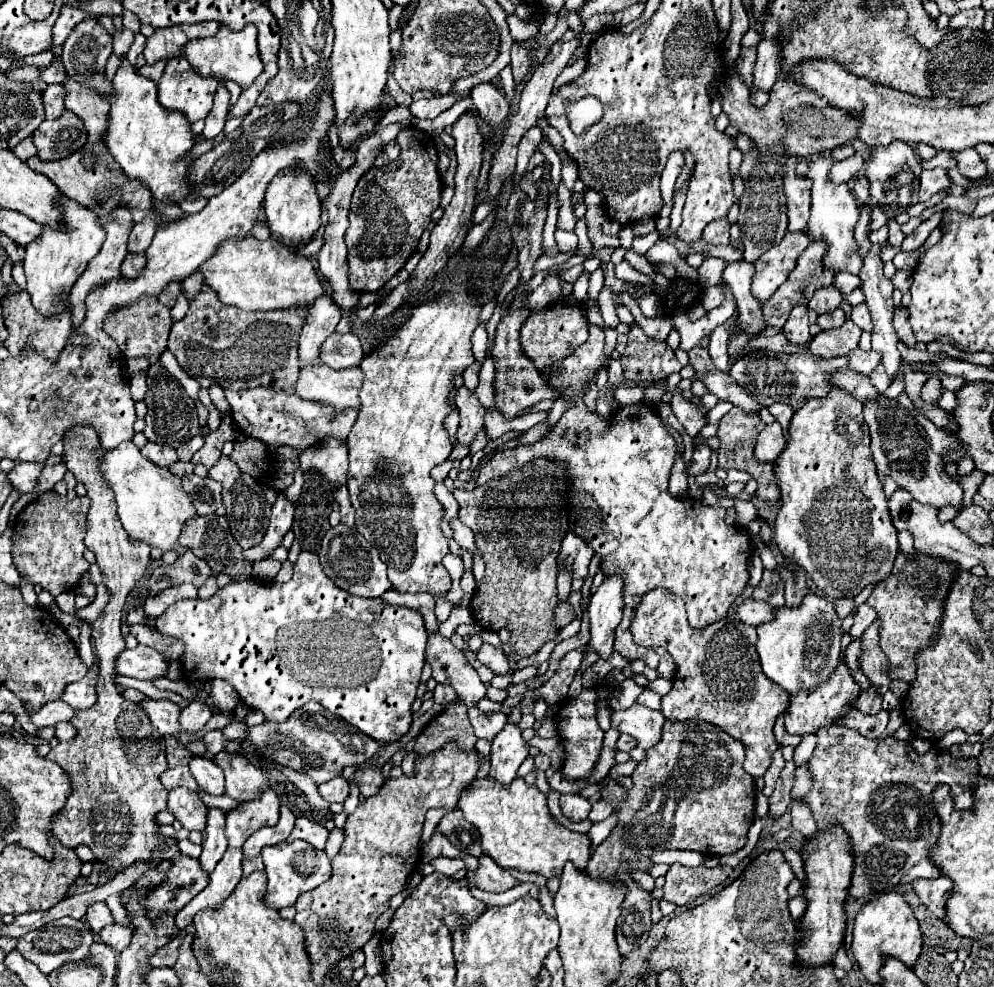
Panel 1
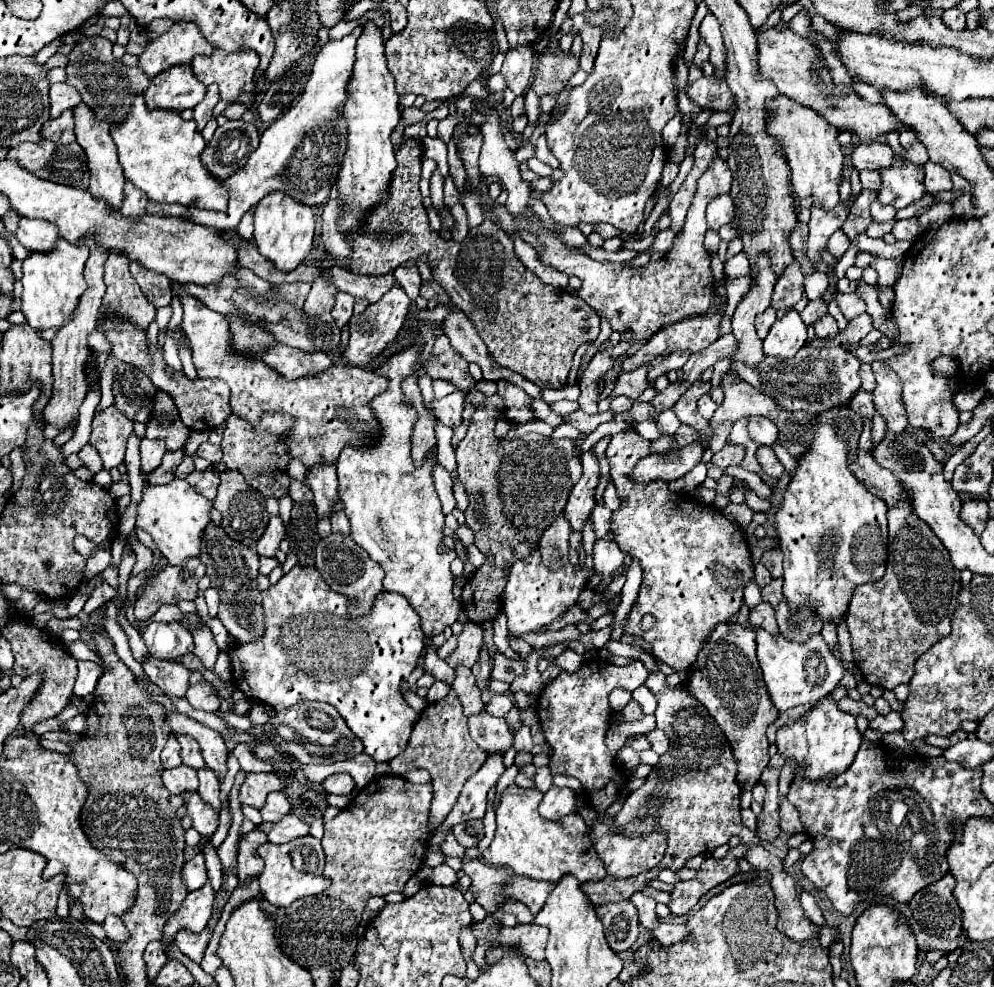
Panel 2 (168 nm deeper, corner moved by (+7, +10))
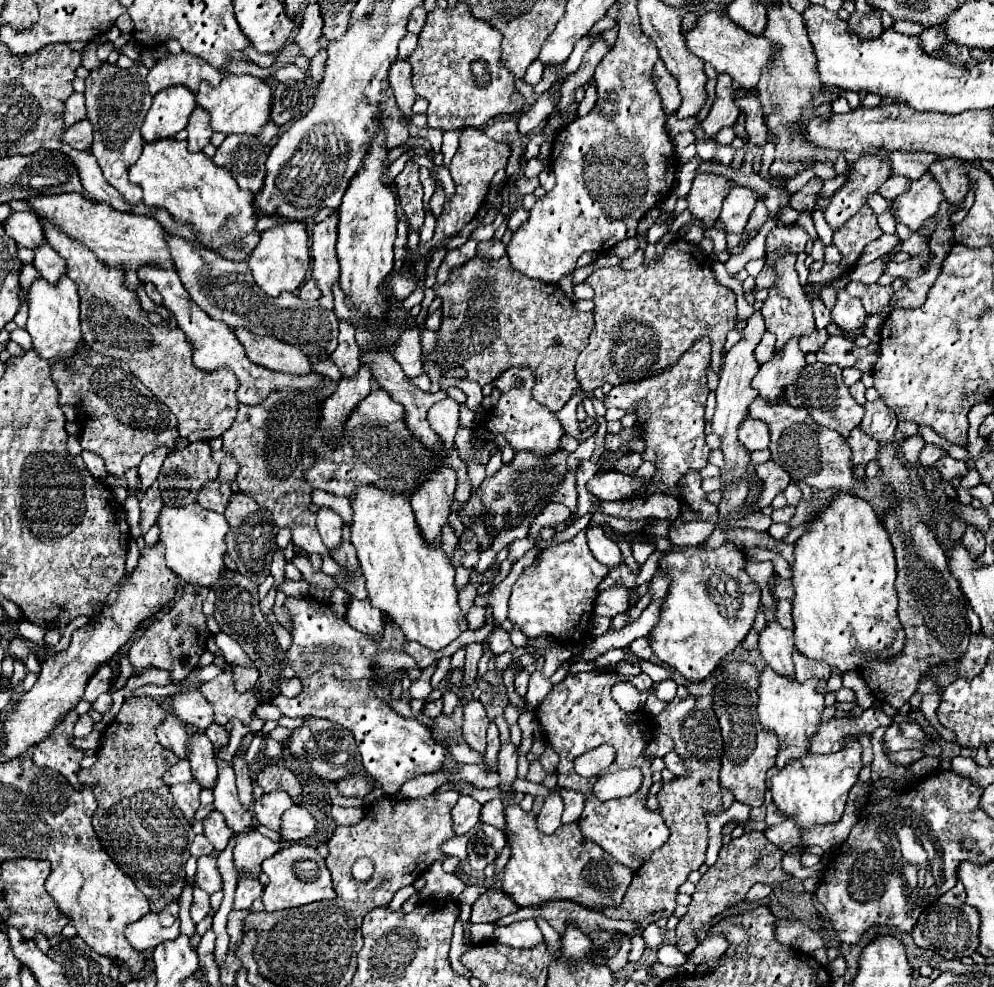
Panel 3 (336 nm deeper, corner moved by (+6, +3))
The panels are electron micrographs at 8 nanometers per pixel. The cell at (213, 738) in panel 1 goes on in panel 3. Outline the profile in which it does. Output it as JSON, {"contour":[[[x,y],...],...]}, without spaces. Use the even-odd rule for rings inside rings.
{"contour":[[[270,764],[256,776],[256,784],[264,790],[264,794],[274,792],[274,790],[284,790],[292,796],[294,804],[302,804],[302,786],[288,768]]]}

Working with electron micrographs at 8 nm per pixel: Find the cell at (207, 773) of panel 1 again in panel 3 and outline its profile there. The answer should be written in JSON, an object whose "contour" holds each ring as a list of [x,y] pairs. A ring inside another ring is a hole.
{"contour":[[[166,714],[166,718],[156,728],[156,736],[164,748],[172,750],[180,758],[186,758],[186,754],[188,754],[188,732],[186,732],[184,724],[174,714]]]}

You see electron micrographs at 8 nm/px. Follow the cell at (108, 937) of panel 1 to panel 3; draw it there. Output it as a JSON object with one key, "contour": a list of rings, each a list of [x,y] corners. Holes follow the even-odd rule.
{"contour":[[[172,902],[160,912],[149,912],[126,928],[126,940],[140,952],[154,950],[166,940],[176,940],[180,934],[179,910],[178,902]]]}

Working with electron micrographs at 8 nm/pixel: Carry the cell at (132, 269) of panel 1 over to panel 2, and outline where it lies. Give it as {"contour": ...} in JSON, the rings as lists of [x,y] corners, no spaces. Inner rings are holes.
{"contour":[[[131,261],[131,275],[139,283],[141,291],[155,307],[163,307],[171,303],[171,279],[159,273],[145,269],[139,261]]]}

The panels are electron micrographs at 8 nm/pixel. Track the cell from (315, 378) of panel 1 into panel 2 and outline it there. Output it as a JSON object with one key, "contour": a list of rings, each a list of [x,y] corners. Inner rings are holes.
{"contour":[[[283,343],[269,349],[263,355],[263,361],[271,365],[287,381],[301,379],[307,375],[321,375],[333,365],[331,355],[327,353],[303,353],[301,349],[287,347]]]}

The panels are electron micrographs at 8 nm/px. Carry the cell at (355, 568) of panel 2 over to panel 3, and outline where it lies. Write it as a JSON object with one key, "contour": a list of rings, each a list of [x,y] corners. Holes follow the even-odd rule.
{"contour":[[[352,598],[348,604],[346,622],[356,628],[358,632],[370,636],[374,642],[378,642],[384,634],[384,620],[382,612],[370,604],[370,600],[356,600]]]}

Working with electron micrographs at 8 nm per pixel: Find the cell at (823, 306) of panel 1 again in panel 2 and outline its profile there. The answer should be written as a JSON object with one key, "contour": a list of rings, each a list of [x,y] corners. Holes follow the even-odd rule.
{"contour":[[[815,299],[815,301],[807,303],[807,307],[801,313],[801,319],[805,321],[805,325],[811,325],[819,317],[823,317],[825,313],[827,313],[827,303],[823,299]]]}

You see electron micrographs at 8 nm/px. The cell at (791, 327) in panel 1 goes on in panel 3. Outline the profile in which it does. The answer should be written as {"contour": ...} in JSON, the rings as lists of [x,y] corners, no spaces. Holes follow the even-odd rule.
{"contour":[[[790,340],[782,352],[776,352],[770,364],[758,370],[756,378],[752,380],[752,388],[762,396],[768,404],[776,404],[782,400],[786,386],[794,384],[804,370],[806,360],[798,348],[798,340]]]}

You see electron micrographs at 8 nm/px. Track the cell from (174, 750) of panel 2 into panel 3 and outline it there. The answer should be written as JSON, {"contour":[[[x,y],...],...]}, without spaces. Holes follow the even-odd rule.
{"contour":[[[180,760],[176,766],[172,766],[172,768],[164,774],[164,782],[166,782],[168,786],[180,784],[180,782],[192,782],[192,780],[194,780],[194,778],[192,778],[192,772],[190,772],[186,760]]]}

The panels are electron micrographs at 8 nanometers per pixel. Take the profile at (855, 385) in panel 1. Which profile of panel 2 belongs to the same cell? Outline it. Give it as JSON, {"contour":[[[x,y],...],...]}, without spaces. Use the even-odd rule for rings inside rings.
{"contour":[[[859,389],[853,397],[851,397],[851,401],[849,401],[849,405],[851,405],[851,409],[855,411],[855,413],[859,413],[861,417],[873,417],[873,413],[875,413],[875,405],[873,405],[873,401],[871,401],[871,393],[867,393],[867,391],[863,391],[863,389]]]}

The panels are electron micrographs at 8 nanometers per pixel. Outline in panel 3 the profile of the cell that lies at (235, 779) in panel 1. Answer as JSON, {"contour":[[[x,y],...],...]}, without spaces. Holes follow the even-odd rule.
{"contour":[[[276,790],[276,792],[264,794],[260,800],[254,802],[254,814],[260,824],[264,824],[274,832],[280,832],[280,824],[282,824],[280,818],[290,806],[292,806],[292,798],[286,792]]]}

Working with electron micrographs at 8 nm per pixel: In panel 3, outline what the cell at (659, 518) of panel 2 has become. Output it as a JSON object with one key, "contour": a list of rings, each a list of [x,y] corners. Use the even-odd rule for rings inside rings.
{"contour":[[[726,542],[714,550],[706,550],[700,546],[680,548],[678,552],[666,554],[660,562],[660,568],[668,570],[674,580],[666,594],[662,618],[658,626],[650,632],[652,650],[662,662],[678,670],[684,678],[692,682],[702,682],[704,678],[708,678],[708,674],[718,668],[726,654],[732,654],[736,646],[744,642],[746,634],[754,624],[756,610],[760,608],[760,586],[746,574],[744,554],[732,542]]]}

